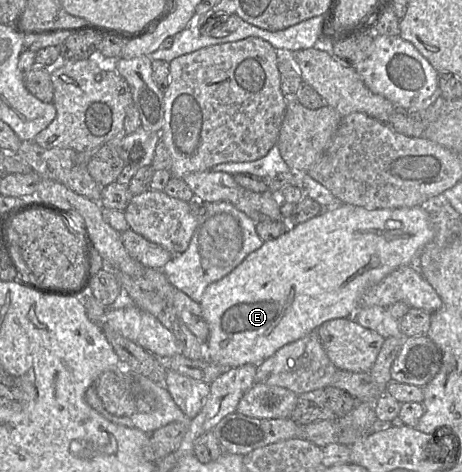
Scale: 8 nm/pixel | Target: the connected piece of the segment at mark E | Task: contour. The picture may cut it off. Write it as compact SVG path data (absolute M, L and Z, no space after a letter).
M341 203L331 208L325 208L320 214L305 222L297 225L290 225L278 238L265 241L260 248L248 254L229 274L212 282L206 287L199 302L203 316L209 326L209 337L204 343L206 358L229 368L236 368L246 364L258 365L272 356L284 345L316 331L325 321L352 317L360 307L361 294L367 287L381 281L398 267L405 265L416 266L416 259L419 252L431 242L434 237L434 220L429 211L421 205L391 209L366 209L349 203Z

